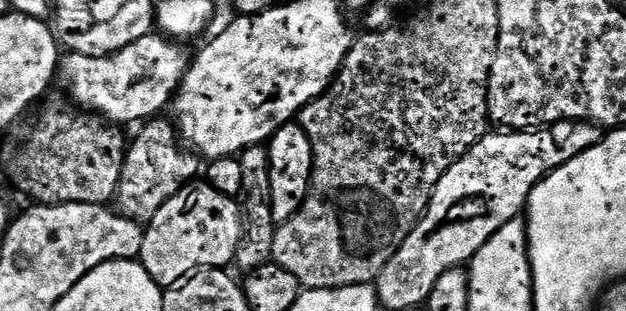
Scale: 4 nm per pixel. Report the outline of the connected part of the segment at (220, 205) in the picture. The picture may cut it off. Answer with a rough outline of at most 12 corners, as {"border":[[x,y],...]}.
{"border":[[182,187],[145,224],[140,261],[159,287],[229,268],[239,204]]}

